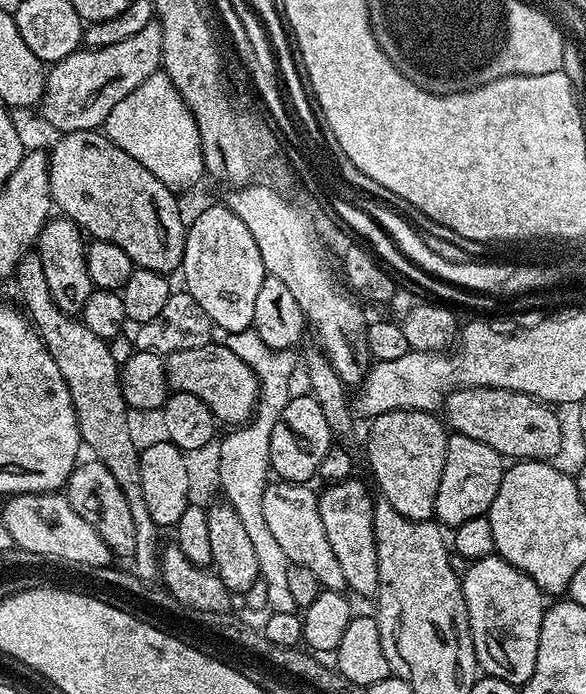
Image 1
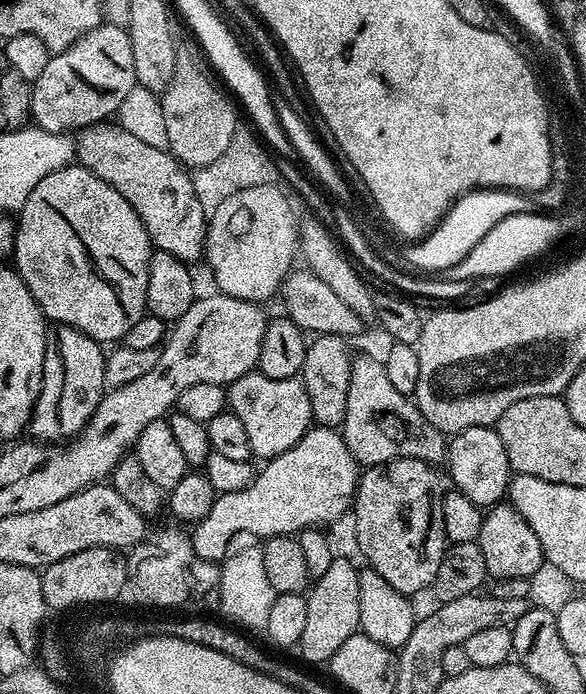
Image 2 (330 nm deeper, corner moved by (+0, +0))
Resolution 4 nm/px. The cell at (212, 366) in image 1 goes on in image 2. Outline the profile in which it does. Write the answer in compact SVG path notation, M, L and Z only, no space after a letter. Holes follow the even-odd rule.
M253 370L227 385L226 391L227 407L242 421L242 426L246 426L252 455L256 458L261 456L261 461L267 462L290 450L313 427L310 398L304 389L303 379L275 380Z

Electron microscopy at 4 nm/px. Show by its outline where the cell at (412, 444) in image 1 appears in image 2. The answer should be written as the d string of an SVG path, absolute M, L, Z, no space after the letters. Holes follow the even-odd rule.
M398 458L385 464L373 464L365 467L356 486L356 498L354 501L354 513L356 512L356 544L360 547L361 554L368 559L365 560L367 567L373 568L378 574L382 574L382 578L386 578L386 582L390 582L390 586L394 586L394 590L405 594L420 592L423 588L431 589L436 583L438 566L442 566L442 558L444 557L444 549L446 547L444 527L442 526L442 498L444 497L445 489L443 487L440 488L440 476L436 471L437 469L433 465L426 463L425 460Z

